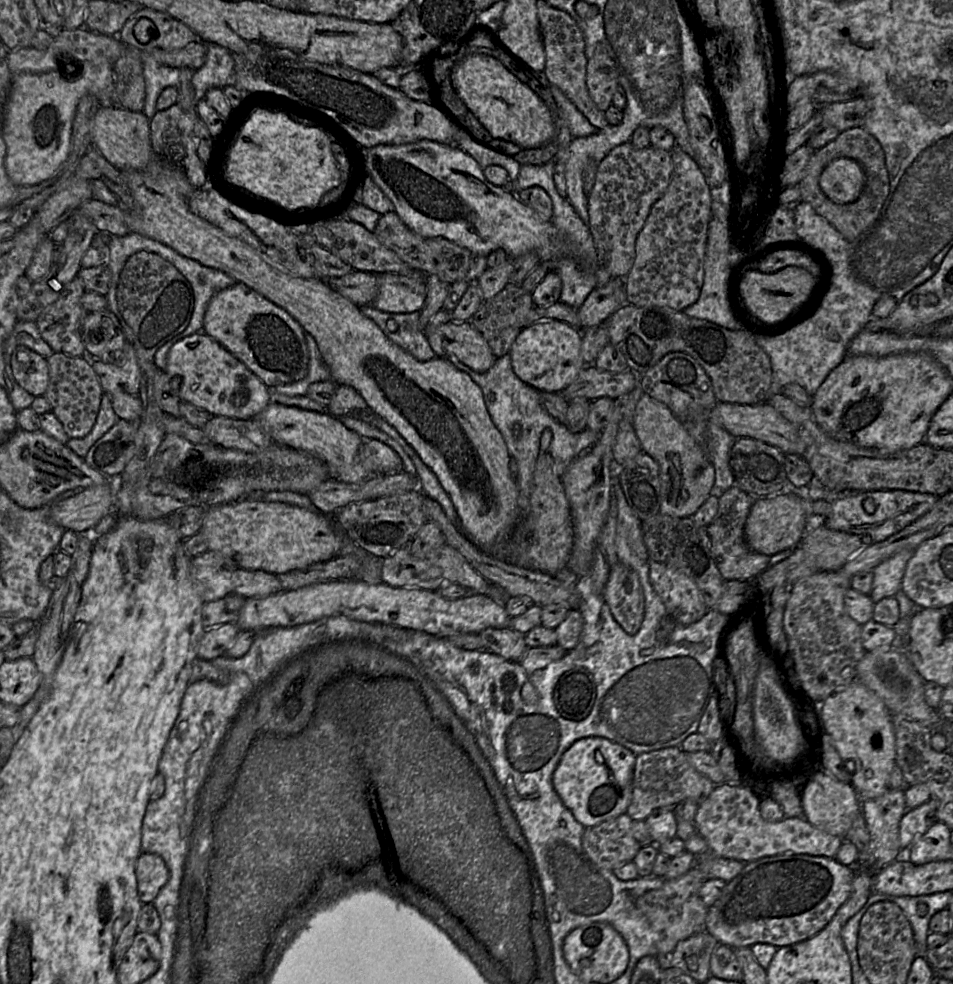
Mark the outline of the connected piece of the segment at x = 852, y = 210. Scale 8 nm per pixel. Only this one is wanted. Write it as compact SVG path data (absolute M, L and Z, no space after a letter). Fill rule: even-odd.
M854 127L840 132L836 139L813 153L805 174L797 185L800 187L804 202L809 203L818 214L826 218L847 240L855 241L878 219L889 195L890 179L884 150L879 141L864 127ZM839 157L856 160L863 167L866 175L862 194L852 203L835 203L824 194L820 187L822 171L830 162Z

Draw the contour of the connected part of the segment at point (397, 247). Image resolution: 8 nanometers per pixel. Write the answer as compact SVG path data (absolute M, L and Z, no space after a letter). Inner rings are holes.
M396 212L381 215L373 234L387 249L409 267L424 275L435 275L441 281L451 285L457 281L475 282L487 269L487 257L478 255L442 238L426 238L410 230Z

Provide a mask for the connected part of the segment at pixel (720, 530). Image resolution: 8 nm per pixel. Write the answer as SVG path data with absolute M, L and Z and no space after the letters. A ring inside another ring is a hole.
M733 486L720 498L718 511L706 528L710 541L710 554L715 561L717 568L725 581L739 580L750 581L756 578L764 570L769 569L789 557L795 548L784 550L773 556L767 556L751 550L745 541L744 526L750 508L756 502L757 497L747 491ZM770 561L770 563L767 563Z

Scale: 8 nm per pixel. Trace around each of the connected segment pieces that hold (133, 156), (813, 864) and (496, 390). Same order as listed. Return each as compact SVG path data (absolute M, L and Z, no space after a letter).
M100 106L94 117L92 145L120 171L142 169L153 157L149 123L149 117L142 112L132 112L120 106Z
M785 853L775 856L763 857L761 859L748 862L745 864L742 871L736 877L734 877L731 881L727 882L720 898L708 908L705 931L712 935L720 944L728 945L731 948L751 947L756 943L767 943L776 947L796 944L817 934L832 919L839 907L850 896L854 874L855 867L845 866L839 863L834 858L812 856L807 854Z
M509 354L497 358L492 367L484 373L473 371L455 356L446 358L480 387L490 418L501 433L510 457L517 462L519 508L522 513L526 513L533 489L534 469L540 453L549 454L552 457L555 472L561 478L569 464L594 445L598 437L597 432L585 428L581 432L573 433L552 417L543 408L539 391L523 382L514 373Z

